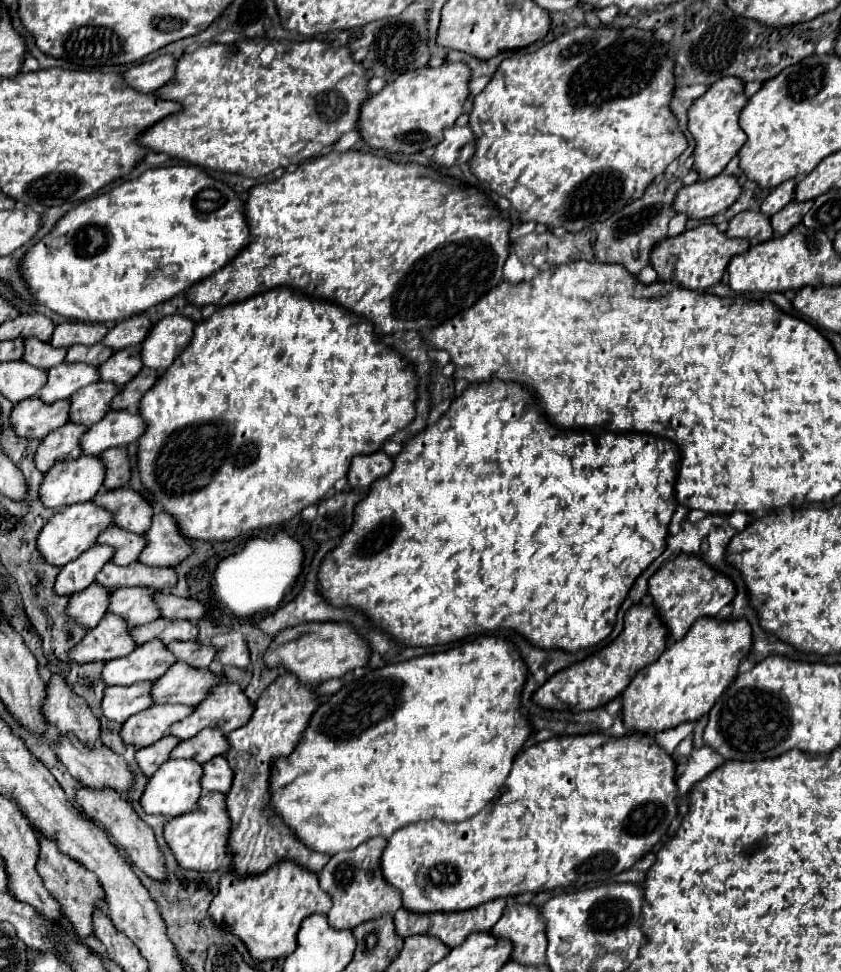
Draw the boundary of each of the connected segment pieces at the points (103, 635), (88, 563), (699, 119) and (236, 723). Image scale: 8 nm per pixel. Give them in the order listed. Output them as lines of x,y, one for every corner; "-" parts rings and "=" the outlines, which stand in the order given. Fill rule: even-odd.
105,614
103,620
87,632
87,636
69,650
69,660
77,664
95,662
95,660
113,660
131,654
135,642
129,636
129,626
123,618
-
99,654
113,654
113,656
99,656
=
99,546
85,550
77,560
71,560
65,564
55,580
55,592
61,596
71,596
75,592
85,590
89,584
95,582
95,574
111,560
113,548
111,546
=
721,78
717,80
701,98
697,98
689,112
687,112
687,128
691,136
695,138
695,172
699,174
699,180
707,180
713,176
719,176
731,158
737,156
739,148
745,144
747,134
739,126
739,112
747,104
747,98
743,94
743,82
737,78
=
219,684
219,686
213,686
209,690
209,694
205,696
205,700
201,700
195,706
195,712
191,712
185,720
181,720
179,724
173,724
169,728
169,736
177,736
179,740
187,740
187,738
193,738
203,728
217,728
217,726
221,728
221,732
227,734
231,730
237,730
237,728
245,726
249,722
251,714
253,714
253,704
241,692
239,684

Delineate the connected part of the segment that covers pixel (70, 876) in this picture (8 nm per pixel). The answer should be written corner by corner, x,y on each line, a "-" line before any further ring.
35,830
39,834
39,860
37,860
37,872
43,878
45,888
53,894
53,898
57,898
57,902
61,904
61,910
65,914
65,918
71,922
71,926
75,928
75,932
79,932
79,936
89,936
93,932
93,924
91,924
91,912
97,904
97,900
103,900
103,888
97,882
97,876
93,872
89,872
85,866
77,864
73,858
61,854
61,850
57,848
57,842
45,834
41,834
39,830

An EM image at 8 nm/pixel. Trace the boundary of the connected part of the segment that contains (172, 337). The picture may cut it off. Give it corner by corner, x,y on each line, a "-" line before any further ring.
165,316
163,320
159,320
157,324
153,324
153,328
149,330
149,336
141,342
141,360
145,368
153,368
155,372
165,372
173,360
185,350
185,346
189,344
191,336
193,336
193,320
183,318
183,316

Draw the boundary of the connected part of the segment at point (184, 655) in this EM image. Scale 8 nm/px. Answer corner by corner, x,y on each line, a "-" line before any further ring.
171,642
167,646
179,662
185,662
195,668
207,668
215,658
215,648
211,644
199,642

